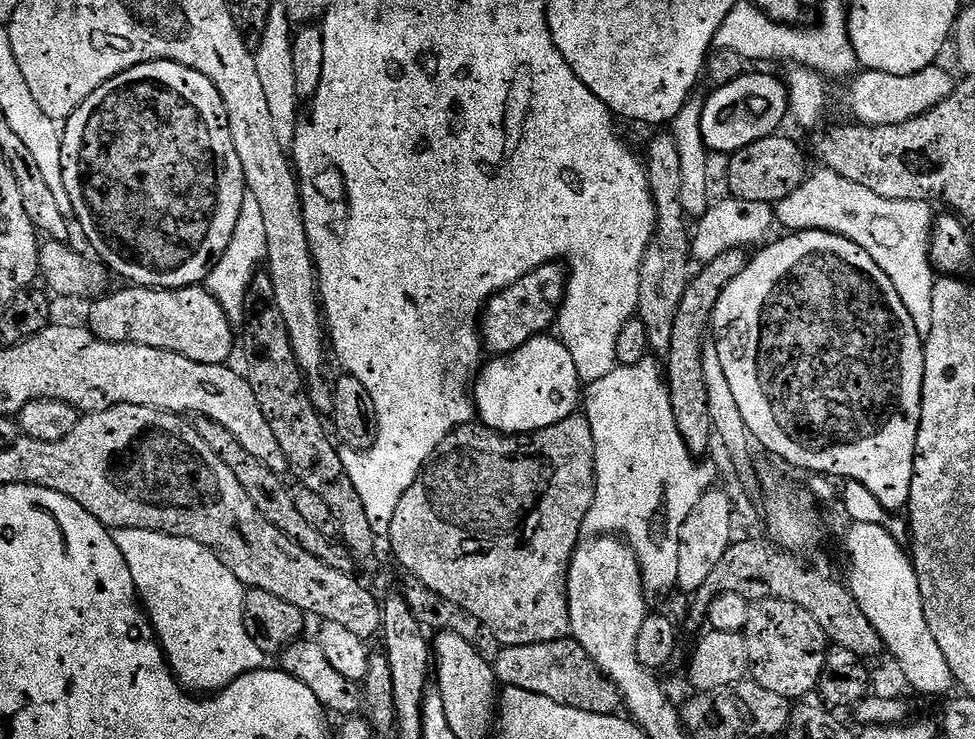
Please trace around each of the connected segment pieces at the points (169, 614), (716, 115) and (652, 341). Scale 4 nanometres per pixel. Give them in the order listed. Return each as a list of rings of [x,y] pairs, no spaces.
[[[117,528],[112,537],[118,550],[122,550],[122,558],[126,558],[126,566],[130,566],[130,578],[134,578],[136,594],[148,614],[152,629],[156,631],[156,637],[160,639],[164,657],[187,691],[215,694],[230,686],[230,682],[242,674],[250,674],[261,667],[260,647],[244,635],[244,584],[238,582],[226,566],[222,566],[220,559],[209,548],[190,538],[133,528]]]
[[[752,72],[740,76],[721,88],[712,88],[708,98],[703,101],[701,114],[702,138],[709,153],[725,152],[731,154],[758,142],[767,136],[781,131],[780,123],[789,119],[788,85],[776,76],[764,72]]]
[[[672,135],[656,136],[649,142],[646,171],[652,201],[656,203],[656,233],[652,235],[652,241],[649,242],[640,263],[636,310],[642,326],[646,326],[649,349],[657,357],[664,358],[670,350],[670,337],[674,330],[674,318],[678,314],[678,302],[682,302],[682,294],[686,294],[690,279],[690,224],[682,208],[681,161]]]

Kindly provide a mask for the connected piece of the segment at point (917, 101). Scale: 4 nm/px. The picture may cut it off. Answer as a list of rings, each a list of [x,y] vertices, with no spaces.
[[[933,66],[905,76],[882,74],[881,72],[861,71],[851,81],[848,104],[857,121],[861,124],[901,124],[910,118],[926,114],[938,102],[942,102],[953,90],[954,79],[941,66]]]

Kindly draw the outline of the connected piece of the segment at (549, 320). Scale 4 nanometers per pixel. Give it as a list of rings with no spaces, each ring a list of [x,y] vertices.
[[[553,262],[535,268],[530,274],[518,278],[510,286],[496,292],[484,305],[480,318],[482,344],[496,356],[507,356],[518,346],[526,346],[530,338],[545,335],[548,328],[560,318],[560,306],[564,303],[564,291],[568,285],[565,269]]]

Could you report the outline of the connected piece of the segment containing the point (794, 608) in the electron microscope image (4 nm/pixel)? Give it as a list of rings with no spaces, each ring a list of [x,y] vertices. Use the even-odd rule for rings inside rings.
[[[773,599],[755,601],[748,609],[743,633],[748,671],[758,686],[766,686],[770,694],[778,694],[789,702],[803,701],[819,689],[830,641],[822,626],[802,606]]]

